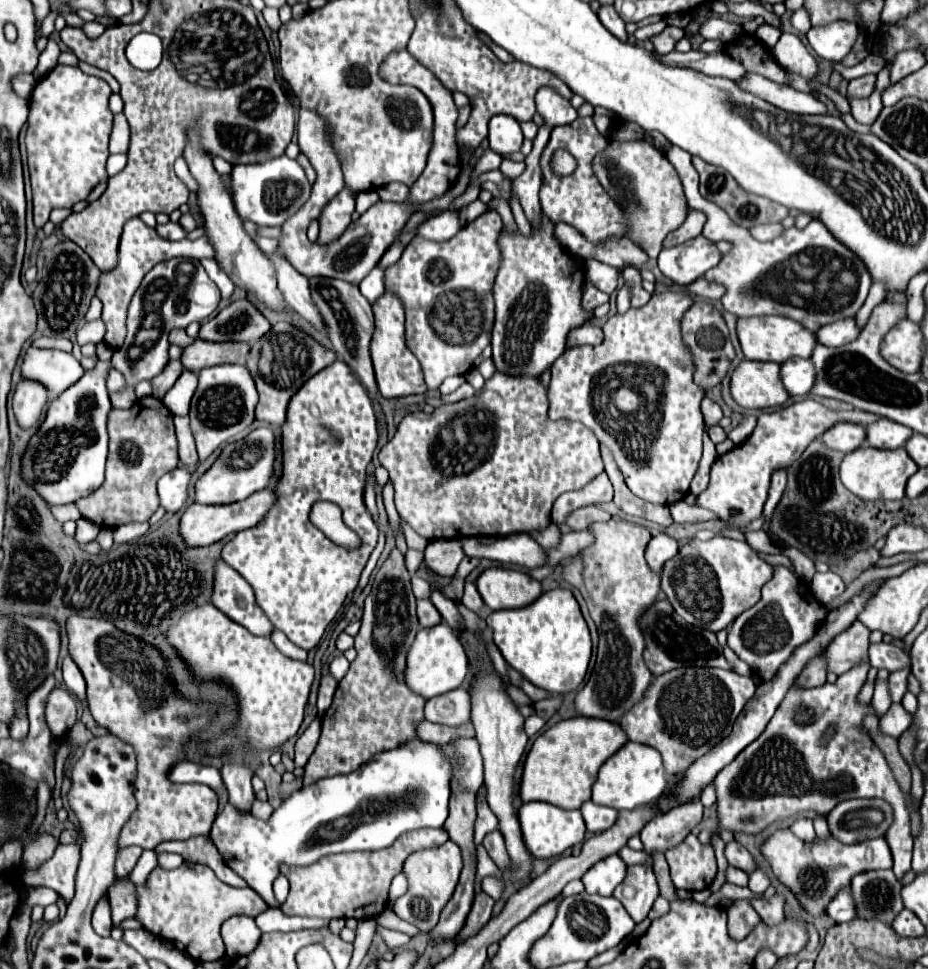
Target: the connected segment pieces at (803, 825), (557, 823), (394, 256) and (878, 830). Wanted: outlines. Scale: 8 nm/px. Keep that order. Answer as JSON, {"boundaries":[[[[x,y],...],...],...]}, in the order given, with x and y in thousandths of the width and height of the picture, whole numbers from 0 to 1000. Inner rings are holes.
{"boundaries":[[[[867,843],[857,845],[857,847],[852,849],[852,853],[850,853],[850,856],[855,856],[859,864],[863,864],[865,868],[872,868],[872,870],[880,864],[880,862],[878,862],[878,858],[876,858],[876,847],[874,847],[874,845],[867,845]]],[[[585,827],[564,829],[559,833],[559,847],[561,847],[566,872],[579,886],[592,886],[592,884],[605,882],[609,876],[630,868],[630,860],[633,860],[628,841],[624,837],[609,837],[605,833],[598,833]]],[[[426,249],[417,259],[415,259],[415,263],[411,265],[411,269],[408,271],[413,271],[415,276],[419,276],[419,273],[423,273],[430,265],[432,265],[432,261],[434,261],[434,255],[436,255],[436,251],[432,251],[432,249]]],[[[913,825],[891,841],[891,849],[904,868],[917,872],[952,864],[962,849],[962,837],[952,825]]]]}

